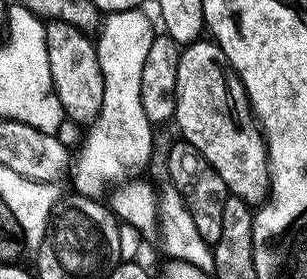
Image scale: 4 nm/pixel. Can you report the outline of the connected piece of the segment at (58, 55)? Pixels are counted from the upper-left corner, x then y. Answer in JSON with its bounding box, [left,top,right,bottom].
[45,21,105,127]

